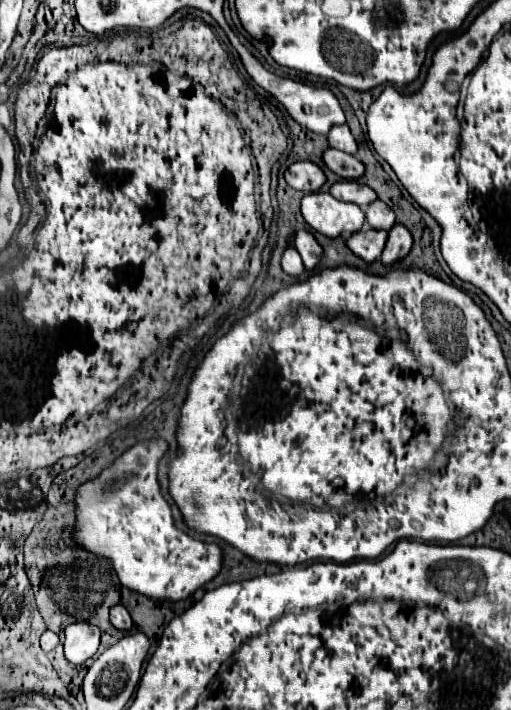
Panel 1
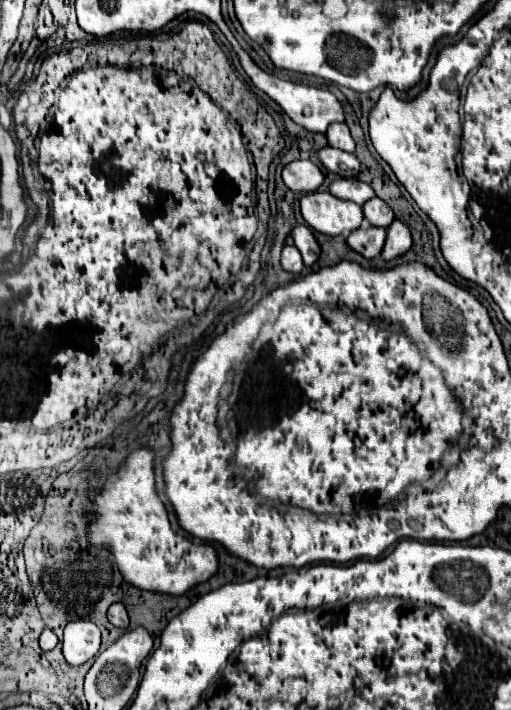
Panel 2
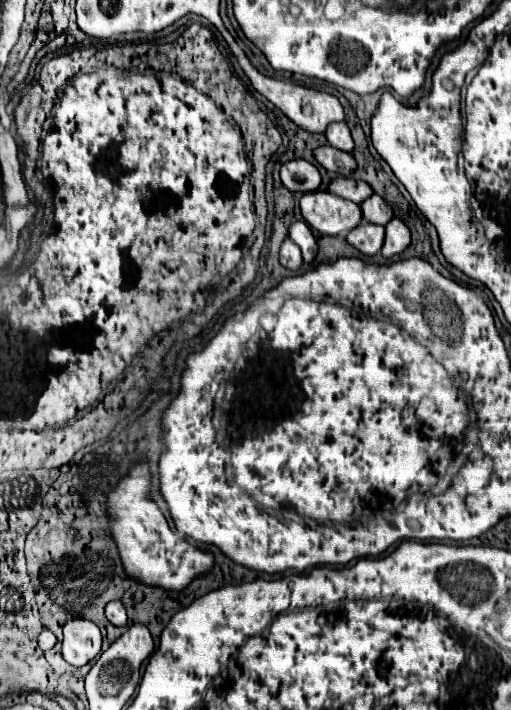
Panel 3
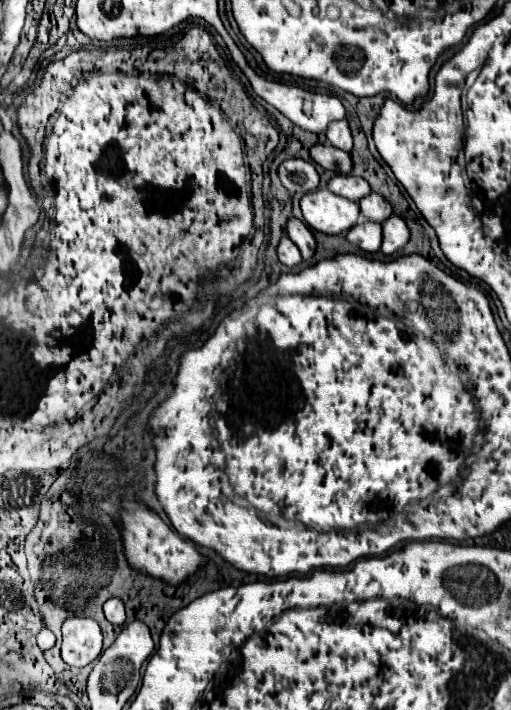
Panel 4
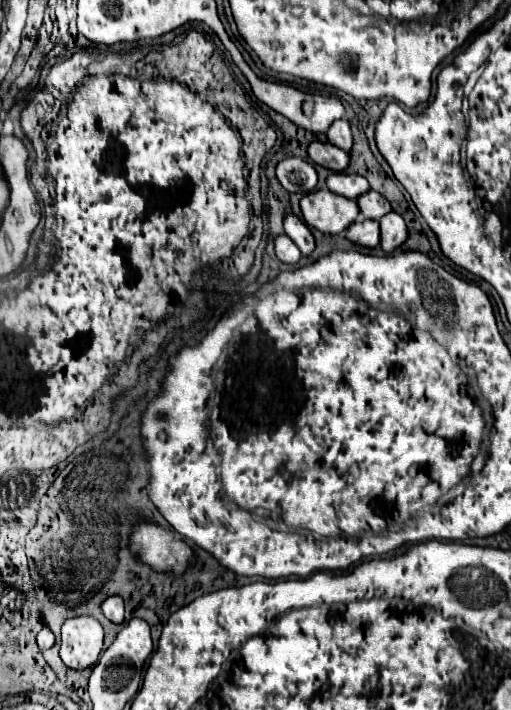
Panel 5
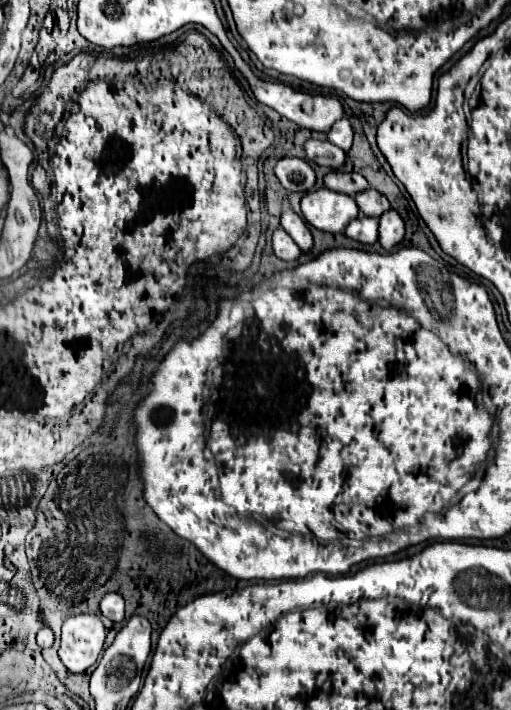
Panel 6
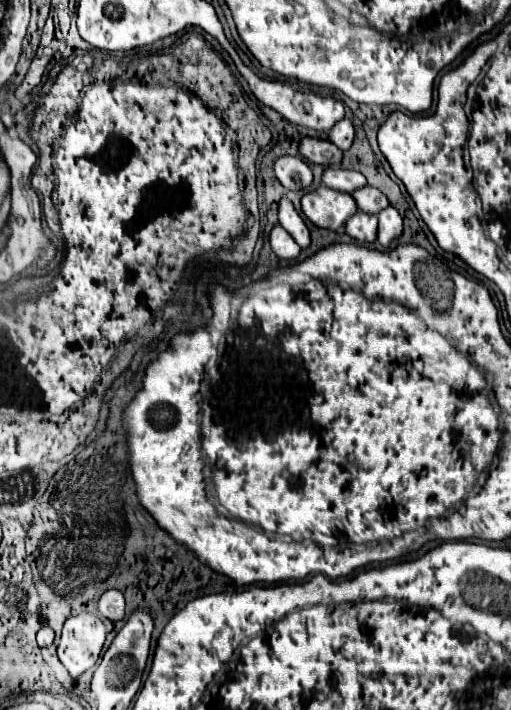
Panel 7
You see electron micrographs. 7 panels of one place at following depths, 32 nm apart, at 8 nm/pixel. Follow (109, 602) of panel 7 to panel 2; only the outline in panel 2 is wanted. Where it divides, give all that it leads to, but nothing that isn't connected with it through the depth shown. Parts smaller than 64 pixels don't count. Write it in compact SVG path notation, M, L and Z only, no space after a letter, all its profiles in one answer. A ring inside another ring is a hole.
M116 602L116 604L112 604L112 606L108 608L108 620L110 620L114 626L118 626L118 628L128 628L128 626L130 626L128 612L126 612L124 604L120 604L120 602Z

